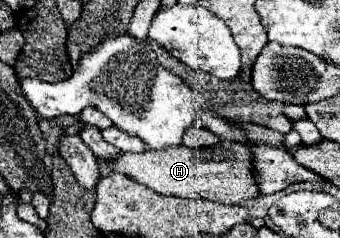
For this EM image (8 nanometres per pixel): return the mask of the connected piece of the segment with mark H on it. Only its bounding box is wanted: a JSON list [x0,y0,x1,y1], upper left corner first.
[98,141,262,205]

